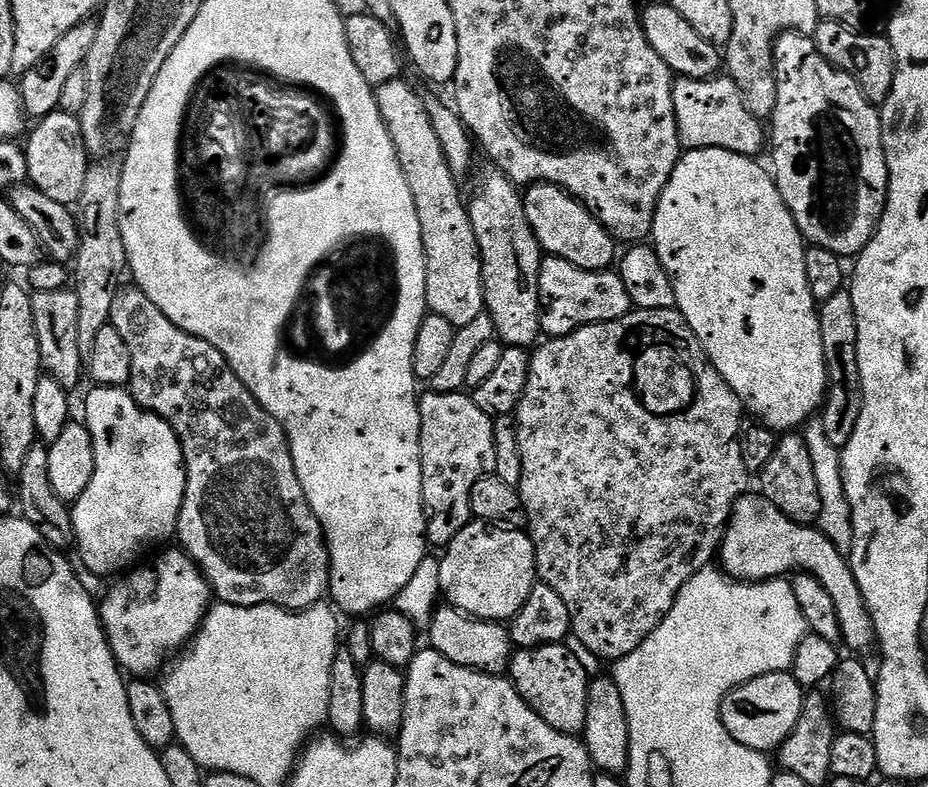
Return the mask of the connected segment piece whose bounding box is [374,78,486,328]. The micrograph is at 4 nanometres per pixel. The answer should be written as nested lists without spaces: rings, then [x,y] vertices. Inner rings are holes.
[[[404,78],[386,82],[374,91],[378,102],[378,114],[382,114],[382,122],[390,134],[390,142],[394,142],[394,150],[398,154],[398,162],[406,178],[406,186],[410,186],[410,194],[414,197],[414,210],[418,210],[418,226],[422,226],[428,312],[438,318],[446,318],[446,322],[450,322],[455,328],[467,326],[472,319],[478,318],[478,314],[482,314],[486,309],[478,238],[474,238],[474,226],[470,222],[465,197],[460,197],[460,190],[456,186],[458,178],[453,175],[446,162],[446,156],[442,154],[442,144],[438,142],[438,134],[435,133],[434,126],[430,123],[430,114],[425,99],[421,99],[419,94],[404,81]]]

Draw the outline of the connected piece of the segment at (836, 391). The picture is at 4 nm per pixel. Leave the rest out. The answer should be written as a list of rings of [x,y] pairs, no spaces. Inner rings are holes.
[[[851,291],[834,294],[834,298],[819,305],[820,329],[822,330],[822,354],[828,371],[828,394],[824,397],[818,420],[826,432],[826,439],[839,450],[850,442],[860,413],[860,371],[858,370],[858,318],[854,314],[854,298]]]

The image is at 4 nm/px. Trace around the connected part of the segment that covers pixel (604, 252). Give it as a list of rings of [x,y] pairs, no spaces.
[[[530,184],[523,193],[526,222],[530,222],[530,230],[534,230],[534,238],[538,238],[541,253],[557,256],[582,270],[591,272],[607,272],[617,263],[617,241],[596,220],[596,215],[580,201],[575,200],[564,188],[557,184]]]

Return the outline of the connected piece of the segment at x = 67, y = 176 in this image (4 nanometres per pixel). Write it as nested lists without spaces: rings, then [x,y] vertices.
[[[57,110],[41,117],[37,124],[34,130],[29,131],[28,142],[24,144],[29,181],[54,202],[74,206],[82,194],[90,163],[84,139],[81,138],[79,117],[75,113]]]

